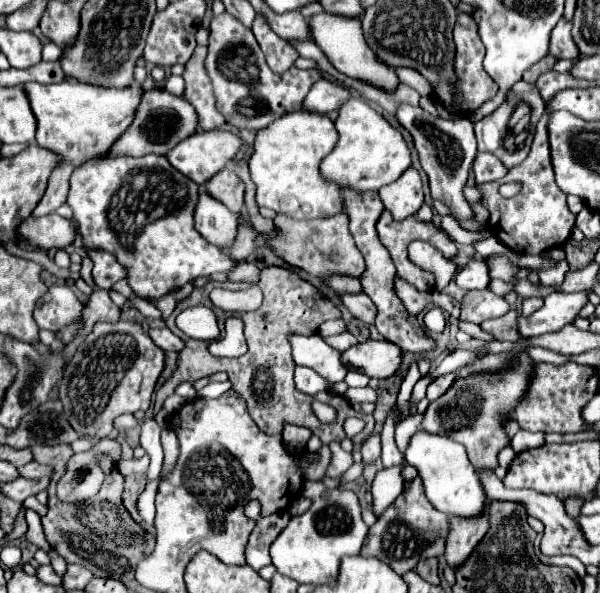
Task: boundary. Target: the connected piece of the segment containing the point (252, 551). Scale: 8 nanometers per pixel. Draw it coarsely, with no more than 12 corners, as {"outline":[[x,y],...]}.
{"outline":[[287,510],[257,520],[245,558],[253,570],[271,564],[269,544],[289,524]]}

